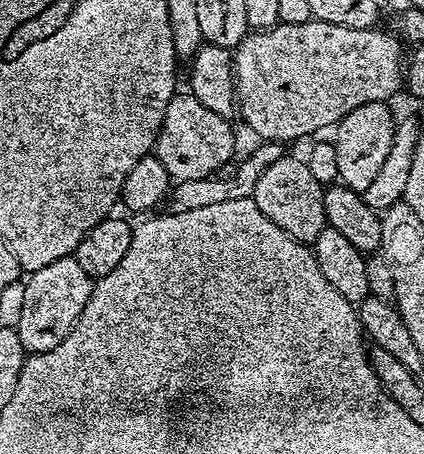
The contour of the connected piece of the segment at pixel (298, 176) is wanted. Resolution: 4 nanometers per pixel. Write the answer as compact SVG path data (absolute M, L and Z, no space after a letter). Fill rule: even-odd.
M285 155L270 164L261 177L257 179L254 200L257 207L261 207L261 215L273 219L285 235L293 235L293 239L304 243L314 243L317 235L328 228L325 215L325 199L323 198L324 185L317 183L309 172L306 160L299 161L291 155Z

